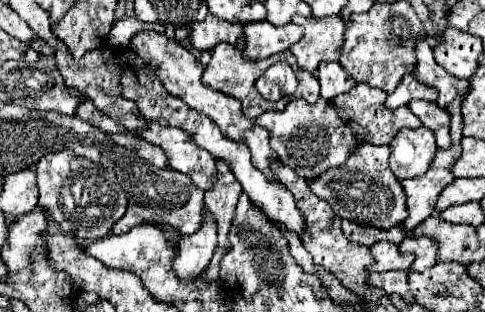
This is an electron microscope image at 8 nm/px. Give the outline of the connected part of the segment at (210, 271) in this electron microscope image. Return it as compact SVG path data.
M216 162L216 168L218 168L218 182L214 184L212 190L206 192L206 210L210 210L218 226L218 250L210 260L210 266L206 266L204 270L210 282L220 280L218 266L220 266L222 254L230 250L230 240L228 240L230 220L234 218L234 206L238 202L238 194L242 192L242 186L236 182L234 174L224 162Z

